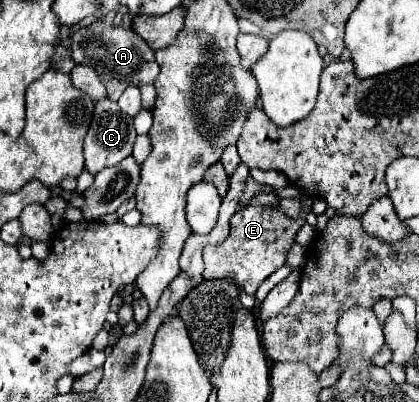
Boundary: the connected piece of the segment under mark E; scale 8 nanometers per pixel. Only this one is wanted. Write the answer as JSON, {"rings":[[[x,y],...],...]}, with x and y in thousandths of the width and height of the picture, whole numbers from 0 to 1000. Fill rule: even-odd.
{"rings":[[[726,507],[716,545],[704,547],[685,540],[661,515],[594,510],[570,520],[551,540],[551,585],[532,604],[494,609],[484,619],[484,649],[489,649],[484,694],[513,699],[532,689],[556,689],[570,719],[580,719],[589,734],[609,734],[618,709],[666,664],[680,659],[680,639],[704,604],[704,580],[730,552],[735,525],[735,515]]]}

